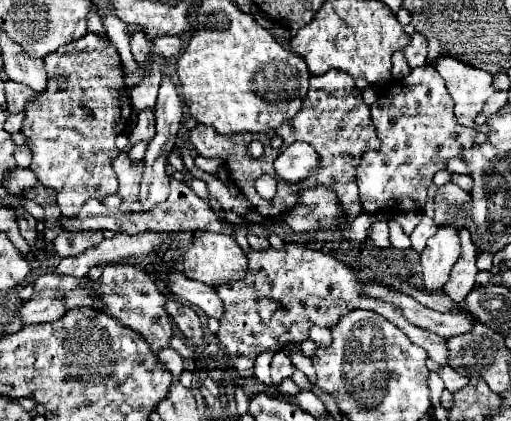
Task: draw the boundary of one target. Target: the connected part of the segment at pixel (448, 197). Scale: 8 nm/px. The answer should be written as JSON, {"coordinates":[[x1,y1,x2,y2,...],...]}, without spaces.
{"coordinates":[[446,183,446,185,438,187,434,201,436,202,436,211,433,221,439,226,448,219,448,209,450,207,462,207,464,203,470,201,470,195,468,195,468,191,460,189,458,185]]}

